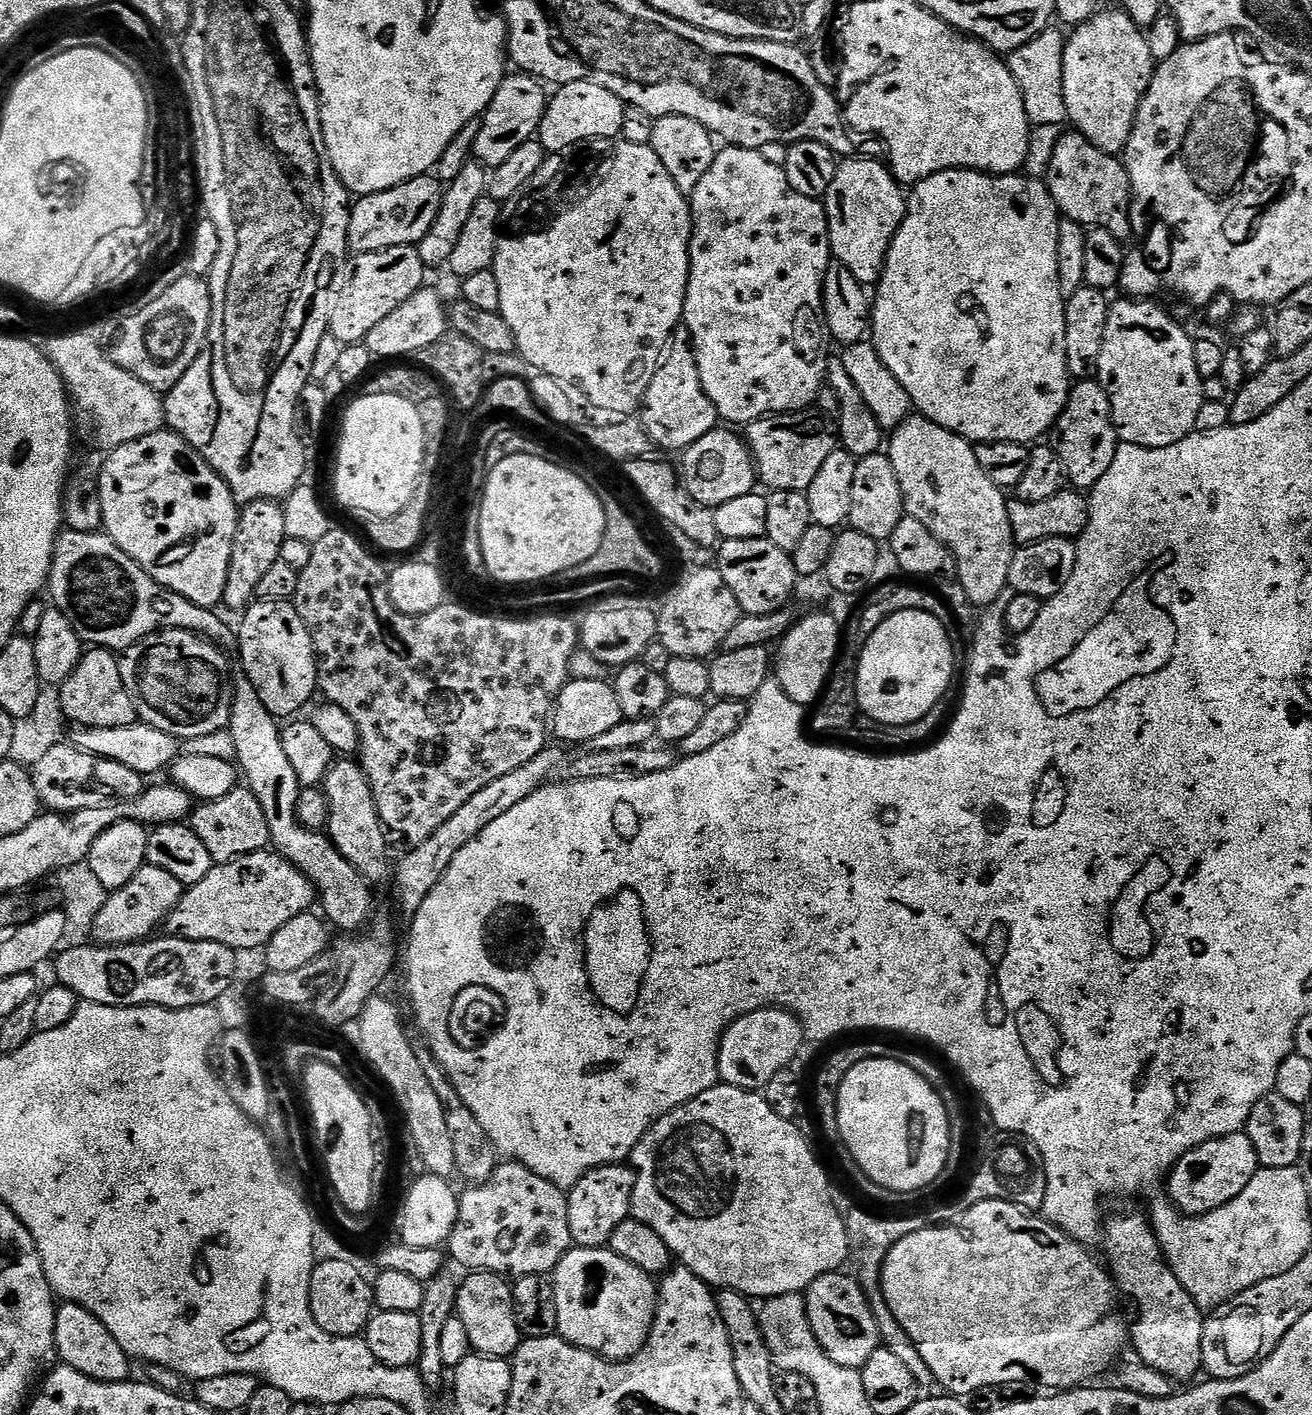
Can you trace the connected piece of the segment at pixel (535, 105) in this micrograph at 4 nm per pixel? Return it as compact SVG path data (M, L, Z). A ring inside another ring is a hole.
M527 74L505 75L490 106L480 117L480 129L478 138L474 138L472 154L477 164L483 164L485 169L491 170L502 166L522 142L533 139L539 133L540 123L544 112L548 109L549 93L544 93L545 85L537 80L535 76Z

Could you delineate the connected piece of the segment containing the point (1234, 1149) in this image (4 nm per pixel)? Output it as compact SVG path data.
M1247 1131L1231 1132L1190 1150L1172 1167L1166 1177L1167 1199L1183 1215L1205 1216L1238 1198L1238 1194L1250 1186L1250 1178L1254 1178L1260 1169L1258 1154L1254 1154L1254 1142L1250 1142Z

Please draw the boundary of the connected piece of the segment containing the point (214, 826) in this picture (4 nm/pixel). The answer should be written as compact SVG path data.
M246 786L230 790L226 798L201 803L191 813L190 827L194 834L198 834L198 838L202 838L206 850L210 850L210 858L216 864L229 864L231 860L239 860L242 856L263 852L270 844L266 816L262 814L258 800Z

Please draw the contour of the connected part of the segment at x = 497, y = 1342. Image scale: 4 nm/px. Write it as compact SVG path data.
M469 1271L456 1290L456 1316L466 1326L470 1346L477 1356L493 1356L495 1360L508 1360L521 1342L518 1322L514 1318L512 1284L494 1272Z

